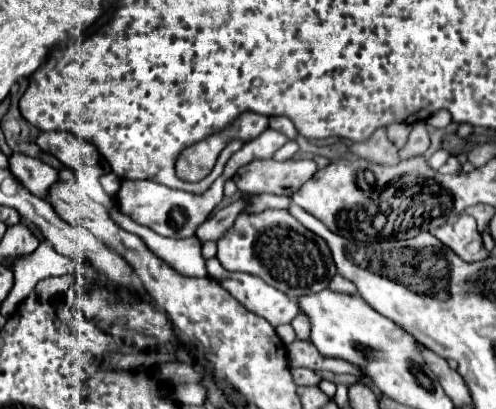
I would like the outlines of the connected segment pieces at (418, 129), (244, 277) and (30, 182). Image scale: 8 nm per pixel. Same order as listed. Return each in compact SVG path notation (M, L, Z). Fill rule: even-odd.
M426 121L417 122L413 125L408 142L400 151L402 160L414 158L418 154L424 154L430 146L428 124Z
M212 258L206 262L206 270L208 270L208 276L214 278L224 290L228 290L246 310L266 318L272 326L280 326L280 324L290 324L294 320L294 316L300 312L296 300L288 298L286 294L282 294L280 290L276 290L274 286L266 284L262 278L258 276L252 276L252 274L244 274L244 272L228 272L222 268L222 264L218 262L218 258Z
M12 152L8 158L10 172L38 198L44 198L48 188L58 180L58 172L44 164L40 158L26 156L22 152Z

